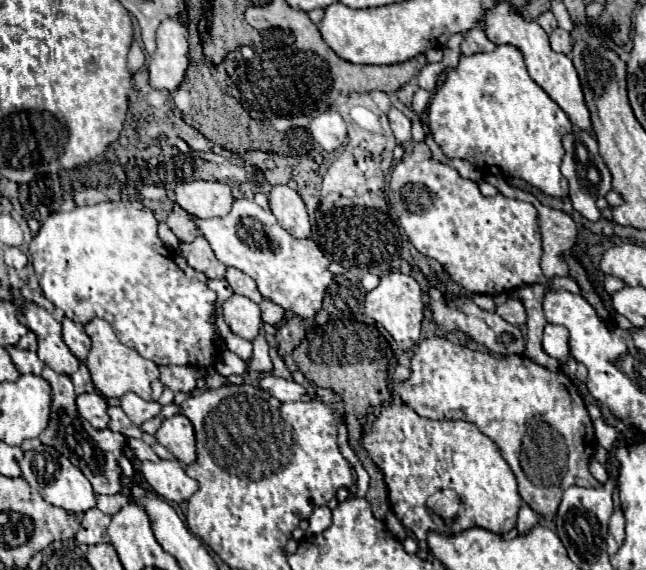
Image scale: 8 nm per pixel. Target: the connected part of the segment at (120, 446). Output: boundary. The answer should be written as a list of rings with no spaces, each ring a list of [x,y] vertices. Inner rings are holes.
[[[8,346],[6,348],[14,366],[18,368],[20,374],[38,374],[42,378],[46,378],[52,386],[52,394],[54,394],[54,402],[52,402],[52,414],[50,414],[50,424],[46,426],[46,430],[38,436],[42,444],[56,448],[62,456],[66,456],[68,460],[72,460],[72,464],[76,464],[84,476],[88,476],[94,494],[118,494],[122,490],[120,484],[120,466],[118,466],[118,458],[124,450],[126,438],[118,432],[112,430],[98,430],[92,424],[88,424],[88,420],[84,420],[78,410],[76,410],[76,394],[74,394],[74,386],[72,380],[66,374],[58,374],[52,368],[48,368],[38,356],[36,352],[30,350],[22,350],[18,346]]]

